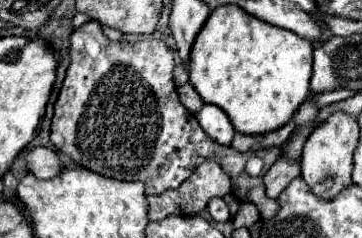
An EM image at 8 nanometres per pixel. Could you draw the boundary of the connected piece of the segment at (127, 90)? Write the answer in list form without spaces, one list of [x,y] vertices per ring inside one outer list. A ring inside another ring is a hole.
[[[87,21],[85,25],[73,31],[69,41],[69,69],[65,73],[59,99],[55,103],[55,113],[51,121],[51,143],[61,153],[65,153],[73,163],[89,171],[95,171],[103,177],[145,183],[145,191],[149,195],[159,195],[163,191],[177,189],[193,173],[197,165],[201,165],[205,159],[215,159],[231,177],[233,197],[239,203],[253,203],[259,209],[263,221],[273,219],[273,215],[279,211],[279,203],[277,199],[269,199],[265,195],[265,171],[261,171],[257,177],[251,177],[245,171],[245,163],[253,155],[253,151],[241,153],[235,147],[217,145],[201,129],[197,117],[189,113],[185,105],[179,101],[177,87],[173,83],[173,67],[173,51],[165,41],[143,39],[133,45],[127,41],[113,43],[103,33],[101,23]]]

